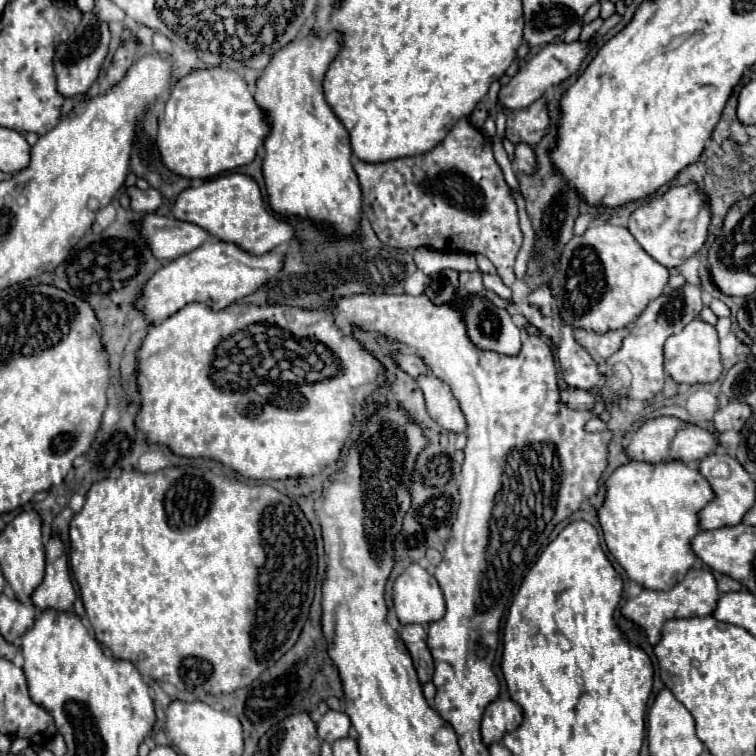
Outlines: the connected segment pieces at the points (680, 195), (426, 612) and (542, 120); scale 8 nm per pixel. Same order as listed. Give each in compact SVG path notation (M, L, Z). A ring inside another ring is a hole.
M696 184L674 186L664 196L652 198L646 206L632 212L628 220L628 230L636 242L662 266L674 268L682 260L694 256L706 242L710 226L710 210L704 194L698 192Z
M410 564L396 578L392 600L400 624L430 624L446 610L436 578L418 564Z
M536 100L528 108L516 110L514 114L508 114L508 124L506 124L506 138L512 144L526 142L526 144L536 144L542 134L546 132L550 124L550 116L546 114L546 104L544 100Z

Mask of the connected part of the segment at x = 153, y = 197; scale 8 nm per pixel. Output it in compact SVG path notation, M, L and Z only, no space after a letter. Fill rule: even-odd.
M126 186L124 192L130 198L130 208L134 212L140 214L148 214L154 212L160 204L162 204L162 194L156 188L148 188L148 190L140 190L138 186Z

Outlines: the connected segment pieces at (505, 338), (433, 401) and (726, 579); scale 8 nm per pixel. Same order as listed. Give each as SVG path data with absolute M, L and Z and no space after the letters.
M482 294L474 296L474 302L462 306L462 310L468 320L468 336L478 348L508 356L520 352L522 330L506 310L496 308Z
M424 374L418 378L418 384L426 398L428 414L434 422L438 422L442 428L452 432L464 432L466 420L458 406L458 400L454 398L450 386L440 380L434 374Z
M718 576L718 590L720 592L738 592L742 586L734 580L734 578L730 578L730 576Z

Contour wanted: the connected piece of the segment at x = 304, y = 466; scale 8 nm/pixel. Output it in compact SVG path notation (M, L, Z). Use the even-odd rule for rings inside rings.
M200 302L186 304L182 310L166 318L162 324L150 328L140 348L136 350L136 362L138 362L136 384L142 404L134 426L146 434L146 442L168 446L176 456L184 458L198 458L198 456L214 458L224 466L228 466L230 470L252 480L286 480L298 476L314 476L320 472L322 466L336 464L338 454L352 430L354 414L364 406L366 396L384 382L384 368L380 366L380 362L372 358L354 338L342 338L342 332L334 326L330 310L230 304L224 310L214 312ZM278 320L286 328L286 332L290 332L296 340L312 338L328 346L340 364L338 374L314 384L296 384L296 382L276 384L276 380L282 380L280 358L286 358L286 350L282 352L272 350L270 334L264 334L266 332L264 328L274 326L274 322Z

